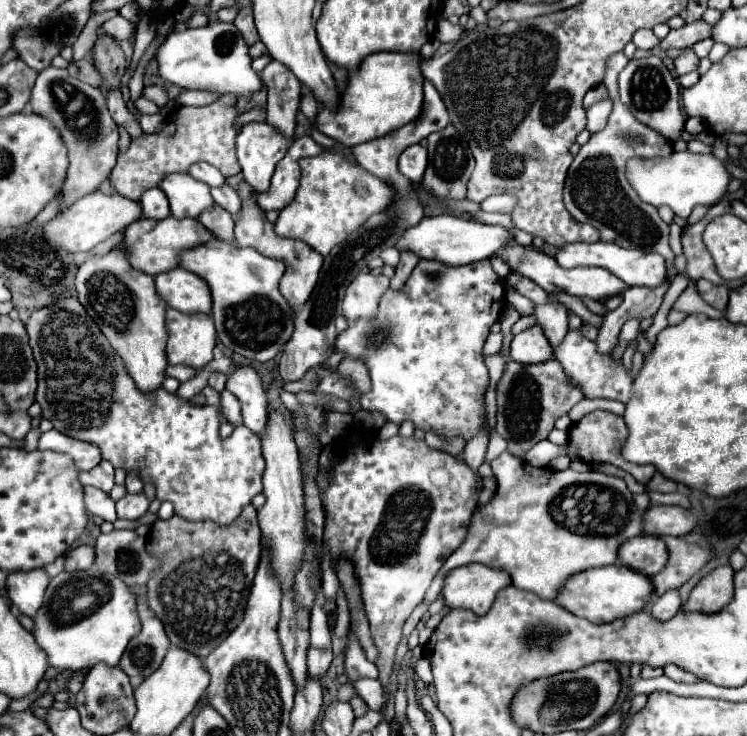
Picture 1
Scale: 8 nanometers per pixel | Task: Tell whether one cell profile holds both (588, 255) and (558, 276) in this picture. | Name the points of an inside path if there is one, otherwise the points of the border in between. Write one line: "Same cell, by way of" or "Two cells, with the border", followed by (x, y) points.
Two cells, with the border (555, 257), (556, 261), (566, 269), (578, 267), (604, 268), (622, 279), (629, 287)

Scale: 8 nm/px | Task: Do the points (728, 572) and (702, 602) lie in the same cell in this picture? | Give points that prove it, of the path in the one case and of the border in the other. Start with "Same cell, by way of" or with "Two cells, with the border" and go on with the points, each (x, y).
Same cell, by way of (710, 585)

